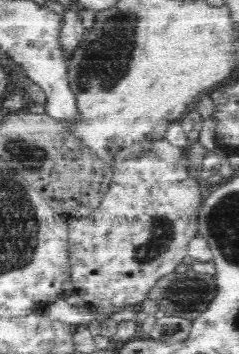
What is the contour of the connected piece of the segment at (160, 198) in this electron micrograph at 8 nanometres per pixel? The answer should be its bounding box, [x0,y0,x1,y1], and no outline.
[65,150,203,314]

